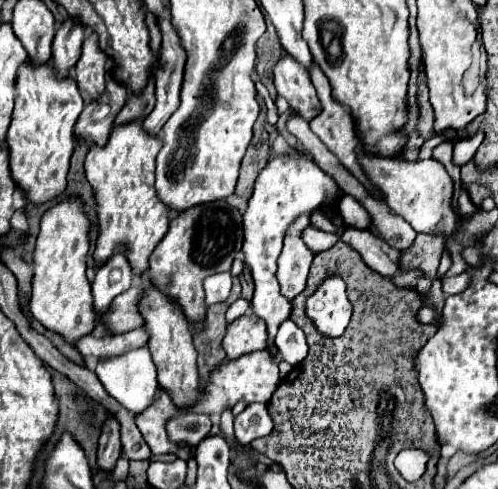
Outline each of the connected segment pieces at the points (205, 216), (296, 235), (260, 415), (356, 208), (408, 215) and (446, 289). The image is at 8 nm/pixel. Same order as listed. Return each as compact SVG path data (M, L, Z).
M224 200L196 204L186 212L178 212L178 216L170 222L168 234L160 240L150 256L150 278L160 290L182 304L182 310L186 312L190 324L202 328L206 314L202 282L210 274L230 270L234 254L242 248L242 240L242 216L234 206L226 204Z
M310 214L300 216L284 238L284 250L278 258L278 272L276 278L280 282L282 294L292 300L296 294L300 294L306 286L306 276L312 264L314 254L308 250L308 246L302 242L300 234L310 224Z
M248 404L242 414L234 418L234 432L238 436L238 442L250 444L256 438L268 436L272 432L272 420L268 414L266 404Z
M342 196L338 202L338 212L344 218L346 226L354 226L354 228L372 228L370 224L370 216L368 212L362 208L362 204L352 198L352 196Z
M358 150L356 154L358 164L362 166L364 174L370 178L372 184L380 188L384 194L384 200L388 202L390 210L398 216L402 216L416 232L424 234L446 234L448 238L456 232L454 212L452 212L452 178L448 176L446 168L434 160L404 160L404 158L384 158L384 156L372 156L364 150Z
M460 274L460 276L454 276L454 278L448 278L448 280L442 280L442 292L446 296L450 294L460 294L464 288L468 288L470 280L468 280L468 274Z

